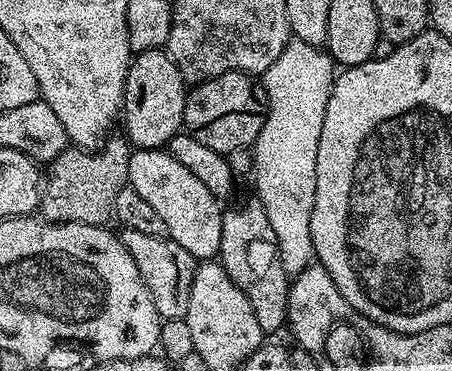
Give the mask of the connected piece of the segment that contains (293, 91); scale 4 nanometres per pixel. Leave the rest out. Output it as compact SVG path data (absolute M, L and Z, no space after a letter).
M289 46L281 50L281 58L261 74L261 87L267 95L267 117L261 134L253 145L255 152L255 192L277 234L277 250L281 254L281 266L288 274L305 270L315 260L313 238L309 234L309 218L313 218L313 198L317 194L317 142L321 142L321 126L325 126L325 106L329 106L329 94L335 84L337 65L330 52L323 48Z

